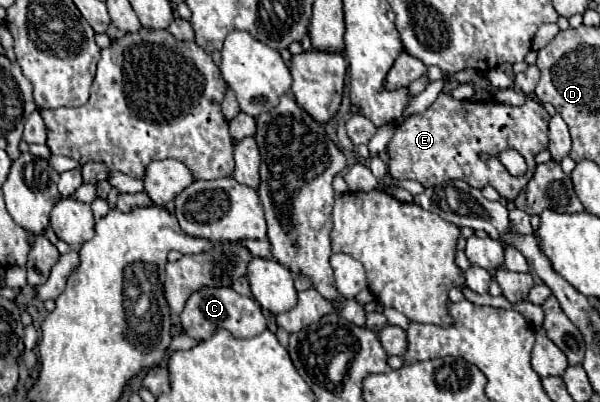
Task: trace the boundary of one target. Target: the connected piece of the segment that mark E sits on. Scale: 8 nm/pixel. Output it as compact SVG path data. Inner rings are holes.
M441 93L437 97L437 101L425 111L425 113L415 113L411 115L403 125L397 127L395 135L391 137L387 151L389 151L389 175L393 179L413 179L419 181L423 187L435 187L439 183L451 181L451 179L461 179L465 183L469 183L475 189L483 189L487 185L491 185L501 197L505 197L507 201L513 201L517 197L517 193L529 183L529 179L535 173L535 155L547 149L547 123L549 123L549 113L543 109L541 103L527 99L525 105L521 107L511 107L505 103L497 103L497 101L459 101L453 99L449 93ZM503 149L515 149L519 151L525 161L527 161L527 173L523 177L511 177L507 173L507 169L499 163L499 159L495 159L499 155L499 151ZM479 153L487 153L493 159L489 161L481 161Z

